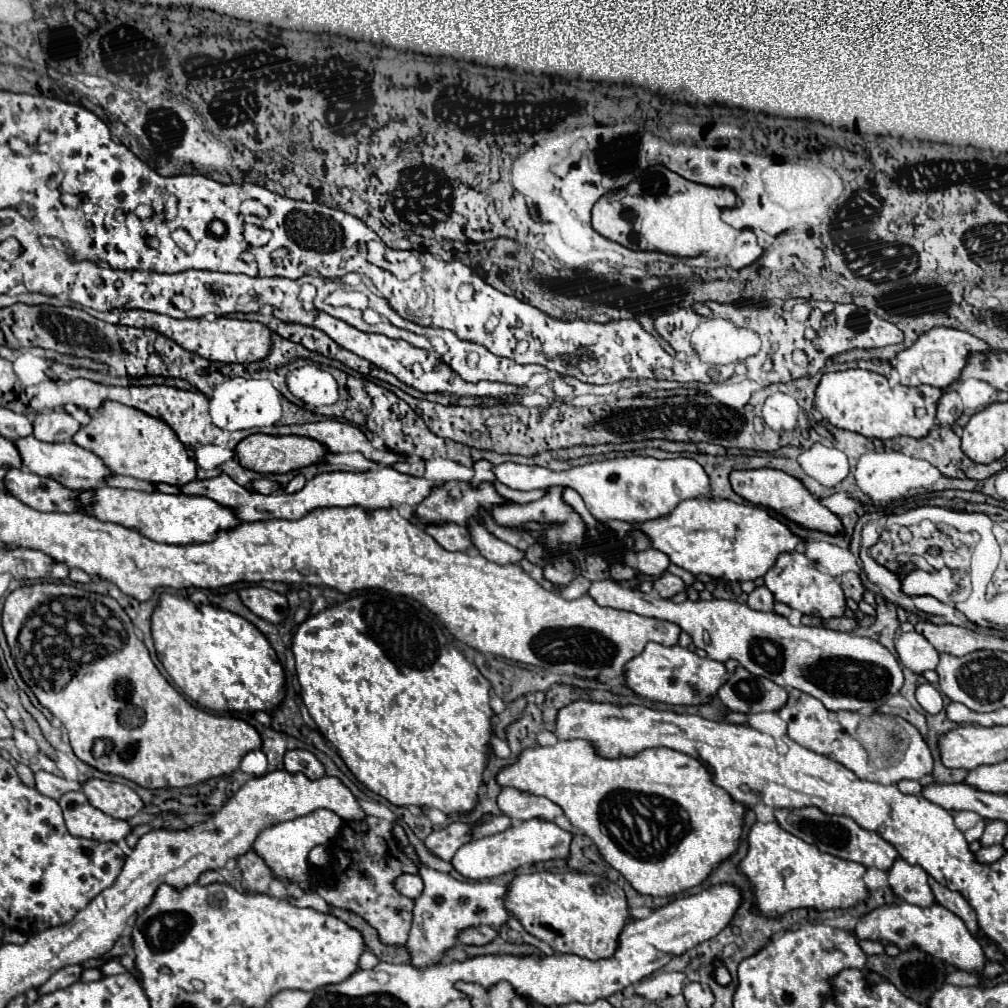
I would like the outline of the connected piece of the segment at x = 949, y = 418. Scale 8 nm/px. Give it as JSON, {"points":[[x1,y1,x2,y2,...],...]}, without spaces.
{"points":[[945,390,937,402,937,422,941,426,953,426,963,412,963,402,955,390]]}

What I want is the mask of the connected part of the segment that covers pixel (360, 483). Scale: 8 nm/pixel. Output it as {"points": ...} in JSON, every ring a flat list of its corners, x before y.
{"points":[[385,466,377,472,327,472,327,474,317,474,311,478,303,490,295,494,287,492,277,492,271,496,263,494,253,494,247,488,239,486,233,482,227,474,219,474,209,480,193,480,183,484,179,490,183,494,195,494,195,496,207,496,213,498,215,502,235,508,235,514,243,522,257,522,257,520,273,520,273,518,285,518,285,520,299,520,305,514,309,514,315,508,331,508,331,506,361,506,363,510,379,510,379,508,399,508,401,504,417,506,421,504,435,486,441,486,443,482,431,482,427,478,417,478,409,474,401,474,391,466]]}

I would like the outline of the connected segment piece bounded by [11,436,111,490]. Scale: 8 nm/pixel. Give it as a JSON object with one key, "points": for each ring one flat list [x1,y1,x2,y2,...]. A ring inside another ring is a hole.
{"points":[[25,436,25,438,15,438,11,440,15,444,15,448,19,450,21,456,21,464,23,468,39,474,39,476,47,476,47,478,57,478,57,482,61,482,63,486,73,486,75,490,89,490,97,484,101,484,105,480,105,476,109,476,109,468,101,462,101,458,97,458,93,452,73,444,73,442,59,442,59,444,51,444,51,442,41,442,35,436]]}

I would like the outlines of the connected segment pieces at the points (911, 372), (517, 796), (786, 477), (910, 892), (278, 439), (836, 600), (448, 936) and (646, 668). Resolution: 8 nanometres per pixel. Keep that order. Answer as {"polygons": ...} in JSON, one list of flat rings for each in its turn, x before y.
{"polygons":[[[937,326,931,328,927,332,923,332,911,348,905,348,897,354,897,370,901,374,901,384,905,386,919,386,919,384,929,384,935,388,945,390,951,382,955,382,961,374,961,370,965,368,965,358,971,352,981,352,981,350,989,350,989,346,979,340,977,336,957,330,957,328,945,328,945,326]],[[503,788,501,794,497,796,497,804,499,804,499,810,511,818,511,826,518,826,523,821,541,816,573,832,573,827,567,817,561,816,563,810,543,796,521,792,517,788]],[[757,468,757,470,733,470,729,474,731,486,733,490,745,498,751,504,761,504,765,508,777,510,779,514,783,514,785,518,797,522,803,528,811,528,811,530,821,530,821,532,829,532,829,534,837,534,843,532,843,524,841,520,825,510,825,506,821,506,821,502,791,474,781,472,781,470,773,470,773,468]],[[897,858,887,870,891,890,905,902,917,906,931,906,935,902,933,892,927,884,929,874,921,866,911,866,903,858]],[[251,434,247,438,243,438,237,446,235,446,235,456,239,460,239,464,247,470,253,472,261,472,261,474,285,474,291,470,301,470,305,466,323,462,325,456,329,454,329,448,313,438,305,438,305,436,271,436,271,434]],[[801,552,781,554,775,566,765,574,765,586,775,596,775,602,783,602,803,614,813,614,819,618,835,618,843,616,845,612,845,594,839,582,833,576,819,572]],[[393,822,393,836,399,842,399,846,403,848,403,852,407,854,407,858,413,860,413,864,419,870,419,878,423,880,423,892,415,898,413,924,411,924,409,942,407,942,409,950,413,950,413,954,417,954,417,958,413,958,413,962,411,962,413,966,433,966,433,962,441,962,441,950,449,950,449,946,453,946,453,942,457,942,457,930,463,930,465,926,489,924,489,926,499,928,507,922,507,918,511,916,503,904,507,886,501,886,495,882,455,880,449,874,431,870,419,860,403,826,399,826,397,822]],[[649,642,645,650,625,664,627,686,653,702,665,704,705,704,717,694,717,690,727,682,729,674,721,662,711,658,699,658,695,652,681,646,663,646]]]}

